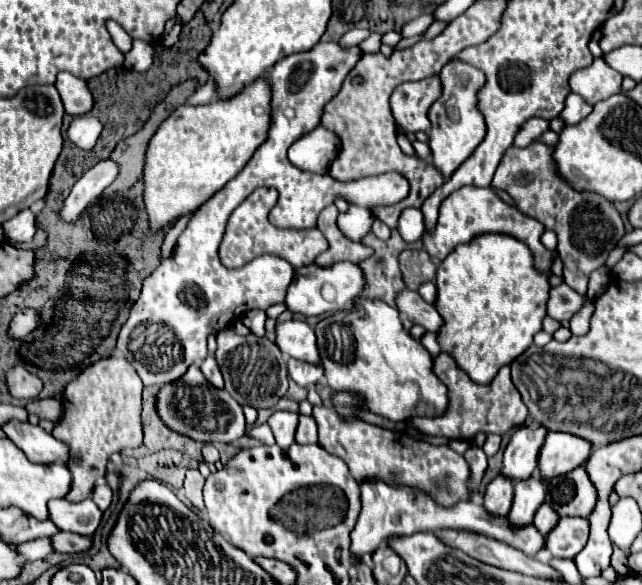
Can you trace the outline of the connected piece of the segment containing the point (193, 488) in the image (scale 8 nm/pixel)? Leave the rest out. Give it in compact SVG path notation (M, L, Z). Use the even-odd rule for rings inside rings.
M189 469L187 471L187 479L185 479L185 497L197 507L197 509L203 509L203 497L201 497L201 491L203 491L203 475L197 471L197 469Z

